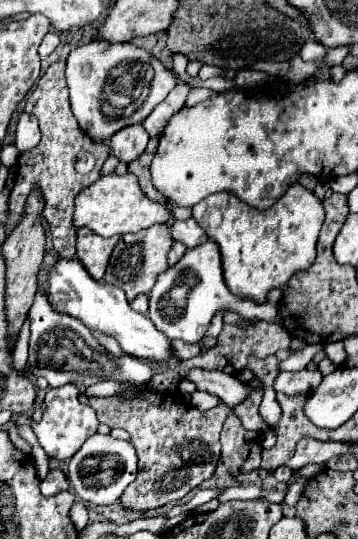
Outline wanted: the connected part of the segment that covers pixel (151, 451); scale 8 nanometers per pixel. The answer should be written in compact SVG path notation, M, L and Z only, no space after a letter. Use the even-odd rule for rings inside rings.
M253 390L253 396L248 396L235 408L225 408L223 404L219 404L217 408L211 408L207 412L181 402L177 394L157 396L153 392L145 392L145 398L141 400L121 400L119 396L89 400L93 410L97 412L99 422L111 428L123 428L131 434L131 444L135 446L139 456L137 480L129 488L125 488L119 498L123 508L135 512L161 508L169 502L179 502L201 482L209 480L219 462L219 432L227 414L233 412L238 415L246 430L261 432L269 428L259 416L261 398L263 390Z

